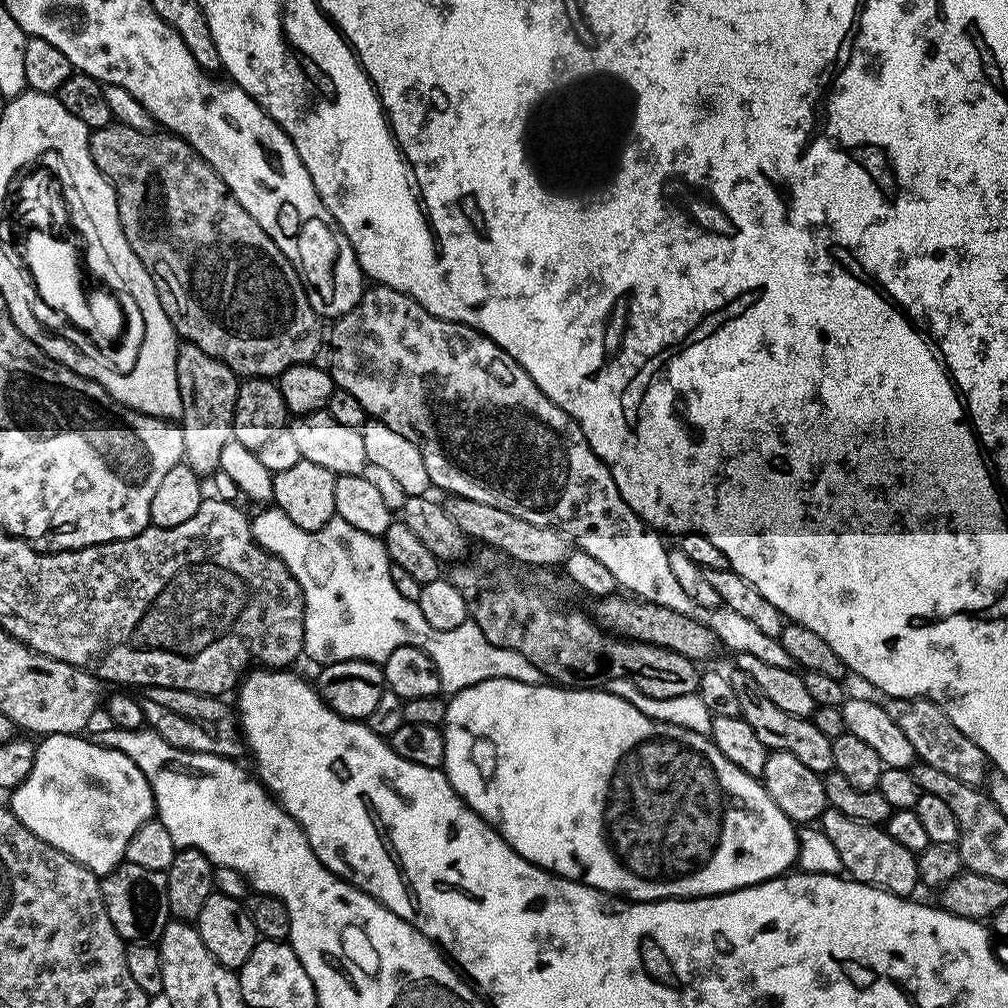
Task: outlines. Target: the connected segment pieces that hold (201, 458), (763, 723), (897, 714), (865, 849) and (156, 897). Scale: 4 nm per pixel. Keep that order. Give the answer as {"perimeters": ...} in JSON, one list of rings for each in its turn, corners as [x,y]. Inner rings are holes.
{"perimeters":[[[[184,342],[180,344],[180,355],[176,358],[178,390],[182,398],[182,427],[184,429],[184,459],[202,478],[213,475],[220,467],[222,448],[233,440],[232,423],[236,413],[236,399],[241,381],[218,358],[198,350],[198,346]]],[[[732,670],[727,673],[730,686],[734,688],[734,695],[738,697],[738,706],[740,707],[740,717],[746,722],[750,722],[750,726],[754,729],[754,734],[758,734],[767,748],[773,752],[789,752],[794,754],[794,758],[798,758],[798,762],[802,762],[806,766],[810,766],[810,770],[827,774],[834,769],[834,746],[832,740],[826,738],[826,734],[822,734],[822,730],[818,730],[818,726],[814,726],[811,718],[798,718],[794,714],[786,714],[786,710],[780,709],[776,703],[770,702],[770,698],[766,698],[766,694],[762,694],[762,690],[758,690],[748,675]]],[[[895,698],[887,701],[886,707],[890,718],[906,734],[910,746],[914,746],[917,757],[923,763],[934,766],[937,770],[943,770],[950,774],[950,778],[958,778],[962,782],[973,786],[985,783],[986,773],[990,768],[990,761],[984,752],[932,700],[898,700]]],[[[829,807],[825,808],[820,817],[818,827],[826,834],[826,838],[830,838],[834,850],[838,850],[841,869],[859,884],[869,884],[905,898],[911,897],[912,891],[918,888],[920,875],[916,865],[917,853],[906,850],[906,846],[899,842],[894,842],[894,838],[890,838],[883,827],[846,818],[846,814]]],[[[121,862],[114,871],[101,879],[100,889],[106,914],[110,914],[110,922],[114,922],[114,930],[118,930],[121,938],[134,944],[159,941],[170,919],[165,873]]]]}

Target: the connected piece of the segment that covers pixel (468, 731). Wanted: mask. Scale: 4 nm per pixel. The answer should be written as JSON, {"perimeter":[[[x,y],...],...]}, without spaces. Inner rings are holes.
{"perimeter":[[[490,678],[489,680],[478,682],[474,686],[470,686],[466,690],[455,693],[455,695],[448,700],[448,709],[446,710],[443,730],[444,737],[446,738],[446,758],[444,759],[442,771],[454,786],[456,793],[458,793],[458,795],[460,795],[491,828],[495,828],[496,831],[500,833],[500,837],[504,839],[519,856],[526,858],[532,864],[537,864],[539,868],[546,869],[547,872],[552,872],[555,876],[565,876],[567,880],[577,880],[580,884],[596,888],[599,892],[607,892],[609,896],[623,898],[629,902],[643,902],[645,900],[675,900],[677,898],[695,898],[697,896],[719,896],[722,892],[733,892],[739,888],[748,888],[751,884],[761,884],[763,880],[773,880],[775,876],[785,875],[785,873],[797,863],[798,853],[800,851],[800,837],[798,835],[797,825],[793,824],[792,819],[786,814],[782,814],[782,810],[778,810],[778,806],[770,798],[770,794],[765,790],[763,783],[761,783],[757,777],[746,774],[742,770],[738,770],[738,766],[734,766],[734,762],[730,762],[730,758],[726,758],[726,754],[722,754],[722,750],[718,750],[718,746],[714,746],[712,739],[705,735],[705,733],[686,730],[677,724],[650,718],[646,714],[642,714],[642,710],[638,710],[638,706],[626,702],[626,698],[618,698],[606,690],[597,690],[595,687],[566,688],[557,686],[552,682],[527,684],[526,682],[514,682],[510,678]]]}

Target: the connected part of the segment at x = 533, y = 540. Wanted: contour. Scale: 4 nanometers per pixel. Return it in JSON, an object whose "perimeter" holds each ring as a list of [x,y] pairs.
{"perimeter":[[[449,495],[443,501],[446,514],[454,521],[454,526],[462,530],[469,541],[477,545],[492,548],[500,552],[509,560],[523,564],[533,570],[545,570],[563,565],[564,559],[570,551],[569,537],[565,536],[559,528],[538,526],[534,522],[526,522],[526,518],[518,518],[514,514],[506,514],[506,510],[498,510],[498,506],[486,506],[486,502],[474,502],[474,498],[462,498]]]}

